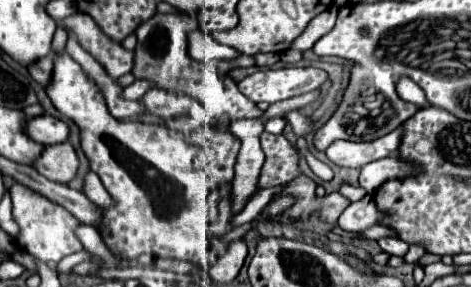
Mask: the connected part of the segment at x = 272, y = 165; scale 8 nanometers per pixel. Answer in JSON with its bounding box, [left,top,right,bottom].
[258,131,301,188]

